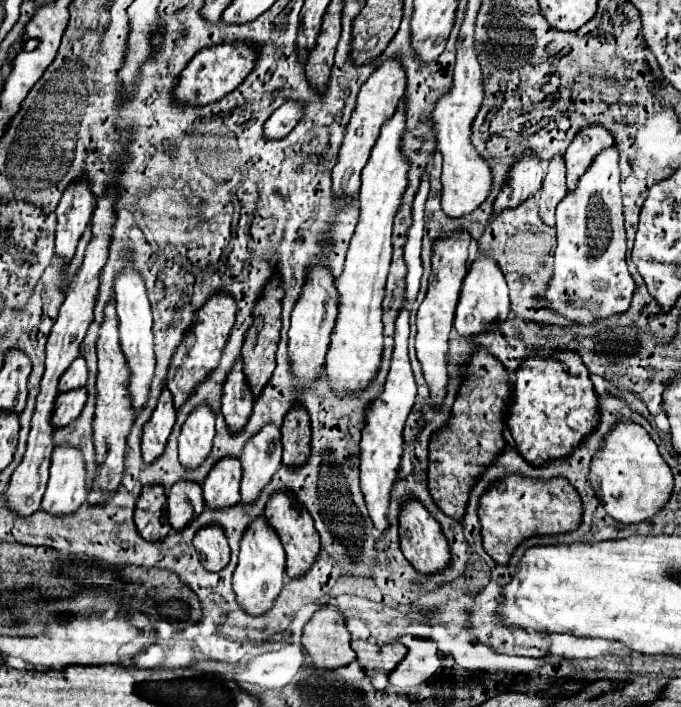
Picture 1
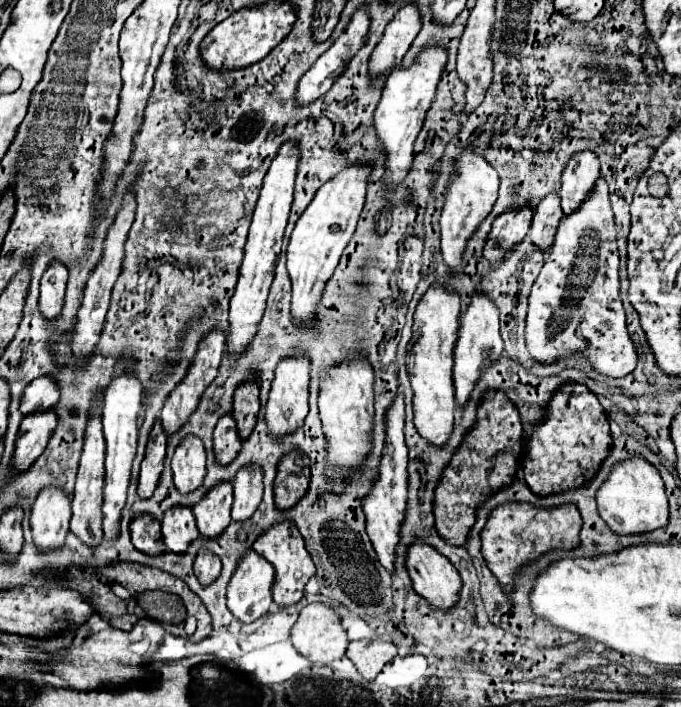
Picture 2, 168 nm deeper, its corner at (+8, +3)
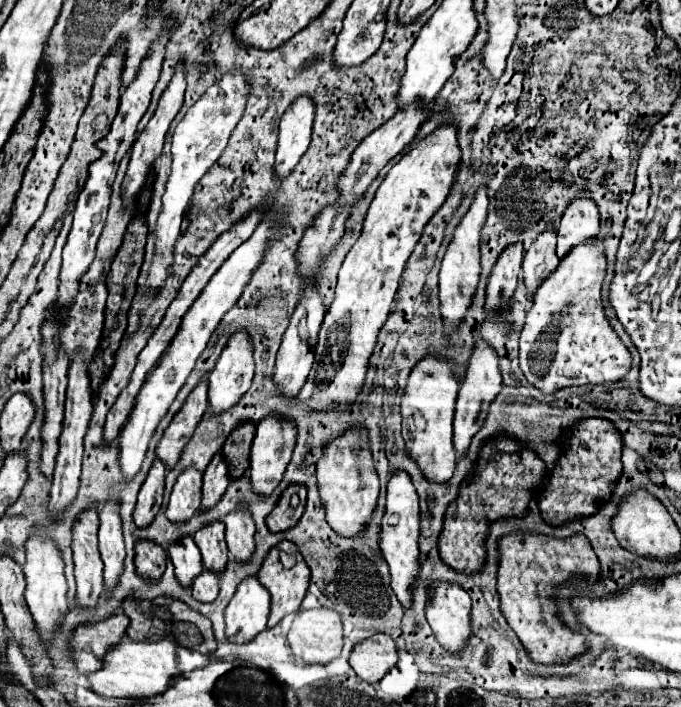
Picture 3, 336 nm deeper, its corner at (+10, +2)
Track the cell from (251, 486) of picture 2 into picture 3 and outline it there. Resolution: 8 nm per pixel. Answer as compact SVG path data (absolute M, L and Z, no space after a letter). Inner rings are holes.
M246 507L230 511L224 519L228 551L238 561L248 561L254 553L254 519Z

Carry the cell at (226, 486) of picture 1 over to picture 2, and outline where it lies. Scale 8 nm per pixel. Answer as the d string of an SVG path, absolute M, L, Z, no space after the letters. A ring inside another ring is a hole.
M222 482L214 486L198 506L194 506L196 526L202 538L218 538L230 520L230 506L232 506L232 484Z

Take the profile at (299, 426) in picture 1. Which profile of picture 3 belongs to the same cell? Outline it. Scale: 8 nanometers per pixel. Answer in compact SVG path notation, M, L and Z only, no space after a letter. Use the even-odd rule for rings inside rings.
M292 483L290 487L286 487L286 491L280 495L276 507L268 515L268 529L270 531L284 531L284 529L294 527L304 513L306 493L308 491L304 485Z

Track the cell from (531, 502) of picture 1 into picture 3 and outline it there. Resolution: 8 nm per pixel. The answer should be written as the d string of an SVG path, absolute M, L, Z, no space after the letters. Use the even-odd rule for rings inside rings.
M514 531L498 539L498 593L500 609L508 625L516 631L518 639L528 649L532 661L536 663L566 663L568 659L586 651L586 641L582 635L566 629L558 617L554 603L550 601L552 587L566 581L570 575L588 575L596 581L600 565L588 543L580 533L568 539L552 539L540 533Z

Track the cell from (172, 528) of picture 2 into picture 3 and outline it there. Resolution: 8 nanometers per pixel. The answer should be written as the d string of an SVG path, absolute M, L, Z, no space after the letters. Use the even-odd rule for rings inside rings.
M188 535L184 539L178 539L176 543L172 543L168 547L168 555L174 563L176 577L184 587L188 587L192 583L192 579L196 575L200 575L204 569L202 559L200 559L200 549L196 547L194 539Z

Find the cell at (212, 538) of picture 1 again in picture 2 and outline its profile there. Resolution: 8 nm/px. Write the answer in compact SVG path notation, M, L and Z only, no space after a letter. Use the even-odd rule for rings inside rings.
M202 550L198 554L198 558L194 560L194 574L196 574L200 584L204 584L204 586L212 584L220 576L218 558L214 558L214 554L210 554L208 550Z

